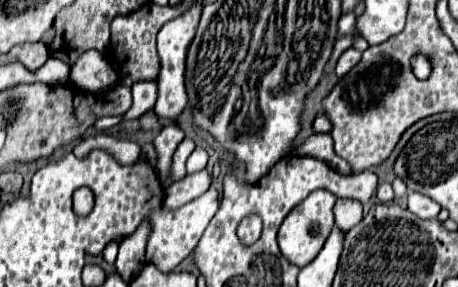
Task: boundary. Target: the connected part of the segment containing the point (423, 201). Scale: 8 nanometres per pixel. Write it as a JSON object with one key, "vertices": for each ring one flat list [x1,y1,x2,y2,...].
{"vertices":[[411,192,411,194,409,194,409,204,407,204,407,208,409,208,415,216,419,216,419,218,435,218,435,216,439,214,439,210,441,210,441,206,439,206,437,202,433,202,433,200,429,200,427,196,417,194,417,192]]}

